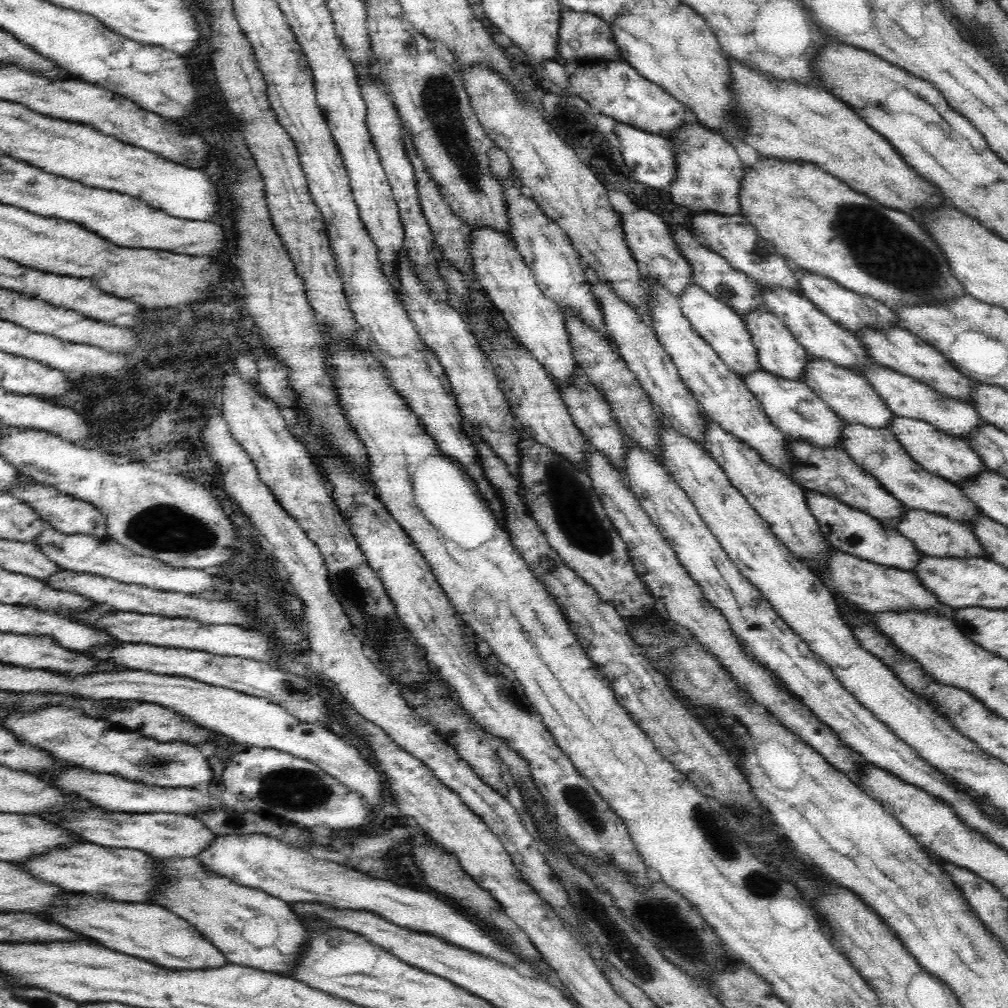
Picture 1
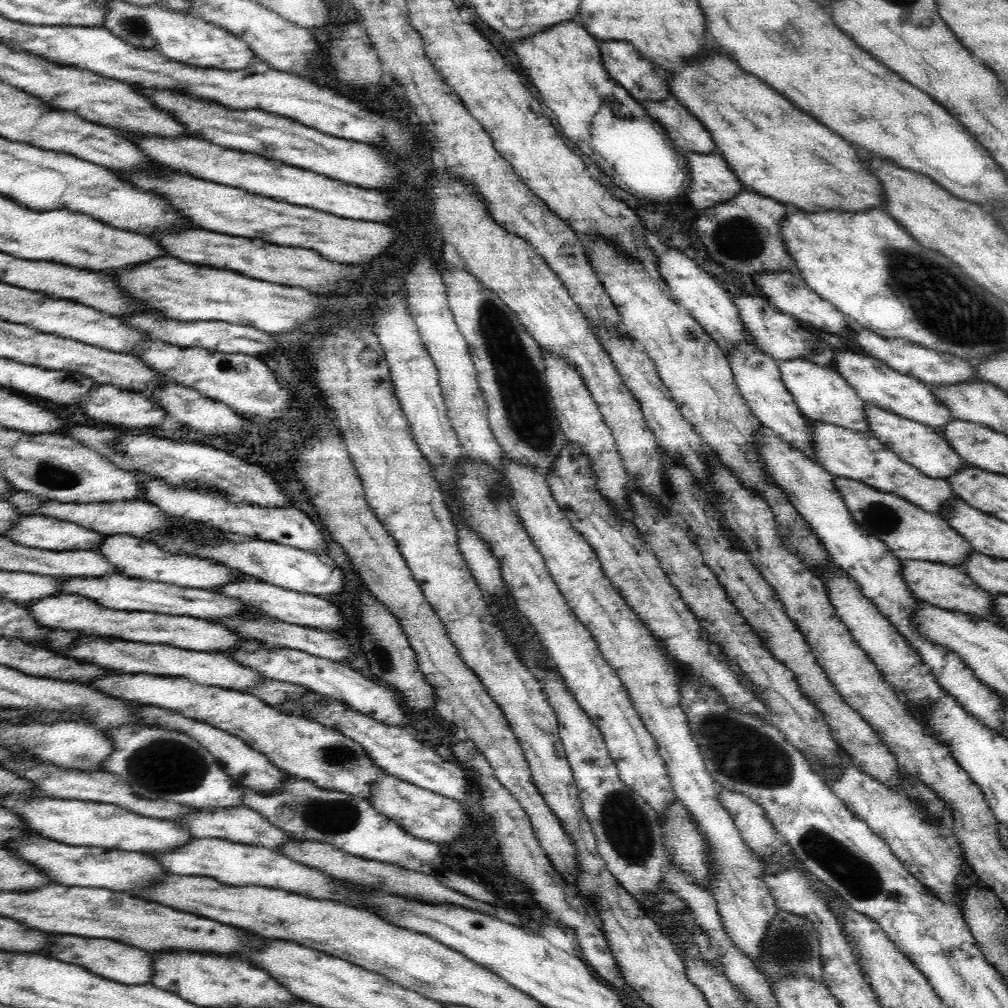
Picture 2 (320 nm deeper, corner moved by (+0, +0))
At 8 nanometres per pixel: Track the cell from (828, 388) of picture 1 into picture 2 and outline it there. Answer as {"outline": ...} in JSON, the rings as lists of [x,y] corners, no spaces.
{"outline":[[[870,403],[865,404],[865,411],[873,436],[895,452],[904,462],[918,468],[926,476],[947,480],[968,465],[940,433],[916,421],[906,420],[904,417],[886,412]]]}

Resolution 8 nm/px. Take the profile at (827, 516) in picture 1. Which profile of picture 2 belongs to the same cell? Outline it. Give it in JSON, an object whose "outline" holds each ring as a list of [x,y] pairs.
{"outline":[[[901,560],[901,570],[908,589],[914,593],[916,599],[947,612],[976,616],[985,622],[992,622],[1005,628],[1004,619],[996,613],[995,598],[970,579],[964,569],[940,565],[932,561]]]}

